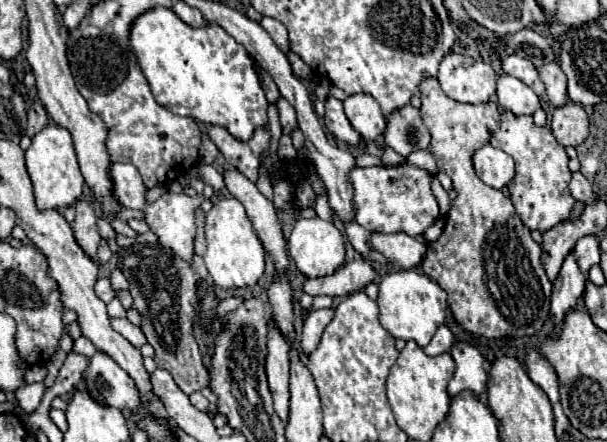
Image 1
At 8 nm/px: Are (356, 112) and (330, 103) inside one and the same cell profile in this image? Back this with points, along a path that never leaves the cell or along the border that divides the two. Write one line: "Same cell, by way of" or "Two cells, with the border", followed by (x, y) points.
Two cells, with the border (343, 101), (344, 111), (347, 115), (347, 118), (349, 119), (349, 122), (351, 123), (351, 126), (364, 138), (365, 142)

